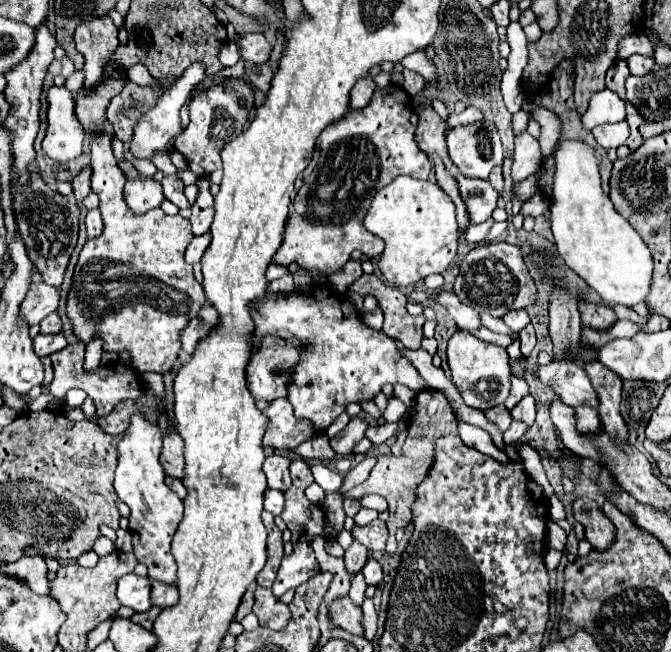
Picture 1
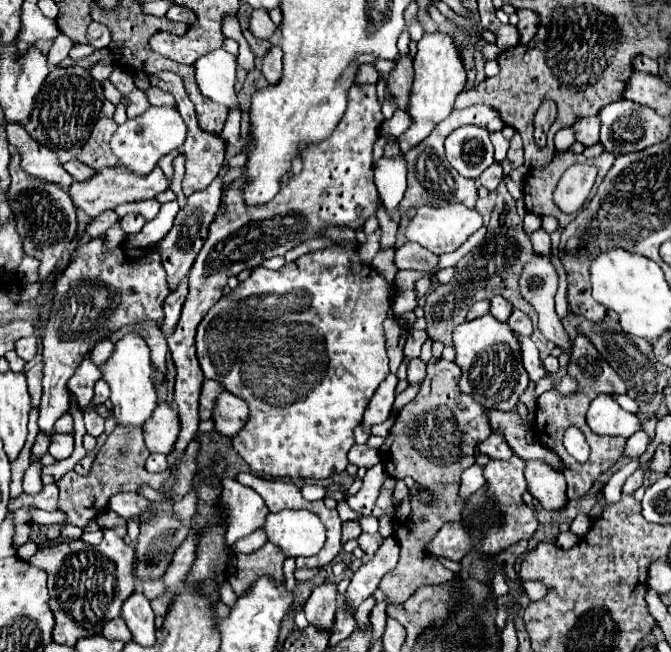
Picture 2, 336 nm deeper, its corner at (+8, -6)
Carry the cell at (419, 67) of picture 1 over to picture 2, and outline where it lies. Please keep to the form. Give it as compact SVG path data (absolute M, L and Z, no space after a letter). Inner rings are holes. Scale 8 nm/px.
M442 32L422 36L422 40L418 42L418 54L414 58L414 74L416 76L414 76L412 94L410 94L412 106L408 110L414 124L400 136L402 154L410 150L412 146L416 146L420 140L428 138L430 132L436 128L436 124L448 118L448 114L454 110L454 100L462 92L466 82L466 72L460 62L458 50L454 48L452 38Z

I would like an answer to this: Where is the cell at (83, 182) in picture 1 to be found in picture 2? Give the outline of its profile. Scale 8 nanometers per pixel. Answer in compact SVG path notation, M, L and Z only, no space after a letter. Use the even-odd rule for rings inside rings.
M70 160L70 162L66 162L66 164L64 164L64 170L66 170L76 182L84 182L84 180L92 178L92 174L96 174L90 166L84 166L84 164L78 162L78 160Z

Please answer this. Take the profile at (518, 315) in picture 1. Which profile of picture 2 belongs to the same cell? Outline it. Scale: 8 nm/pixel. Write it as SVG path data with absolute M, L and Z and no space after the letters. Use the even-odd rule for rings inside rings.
M494 296L490 300L490 314L498 320L498 322L506 322L512 314L512 304L500 296Z

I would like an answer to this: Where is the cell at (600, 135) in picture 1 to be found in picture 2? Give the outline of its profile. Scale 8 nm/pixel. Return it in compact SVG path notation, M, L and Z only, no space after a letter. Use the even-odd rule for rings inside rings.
M590 116L590 118L580 118L574 126L572 126L576 140L582 142L584 146L592 146L600 140L600 118L598 116Z

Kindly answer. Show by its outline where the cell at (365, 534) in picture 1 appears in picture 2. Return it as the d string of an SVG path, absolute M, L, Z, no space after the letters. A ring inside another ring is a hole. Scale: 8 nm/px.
M362 534L362 536L358 538L360 548L362 548L368 556L376 554L376 550L380 548L380 542L382 542L382 536L380 536L380 534Z

